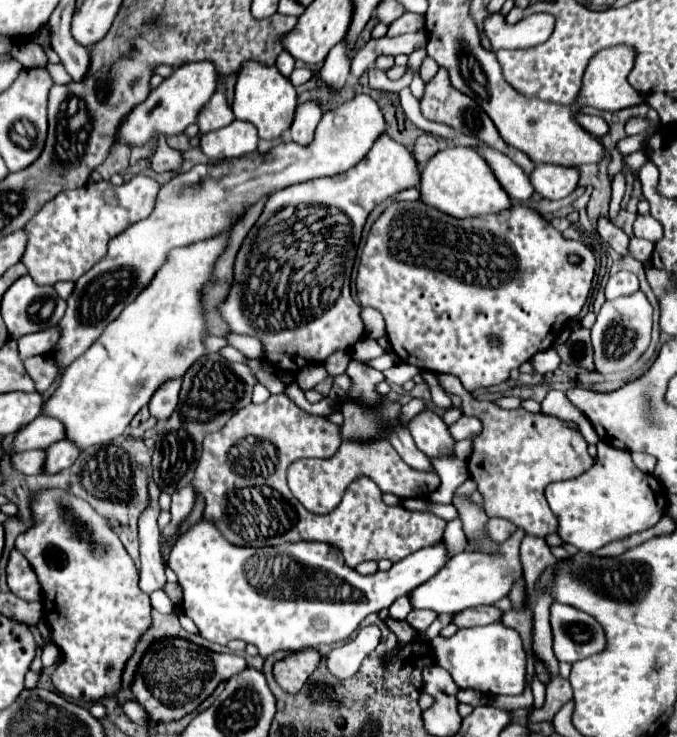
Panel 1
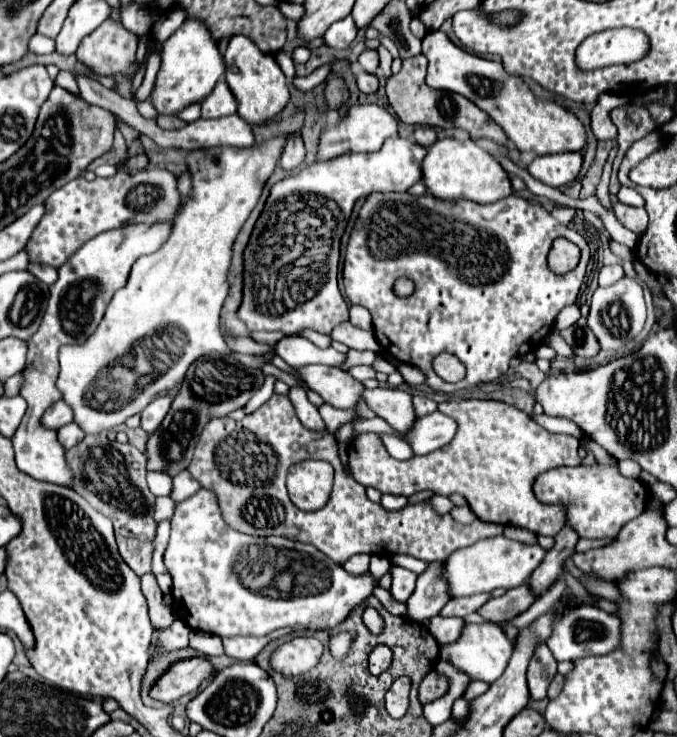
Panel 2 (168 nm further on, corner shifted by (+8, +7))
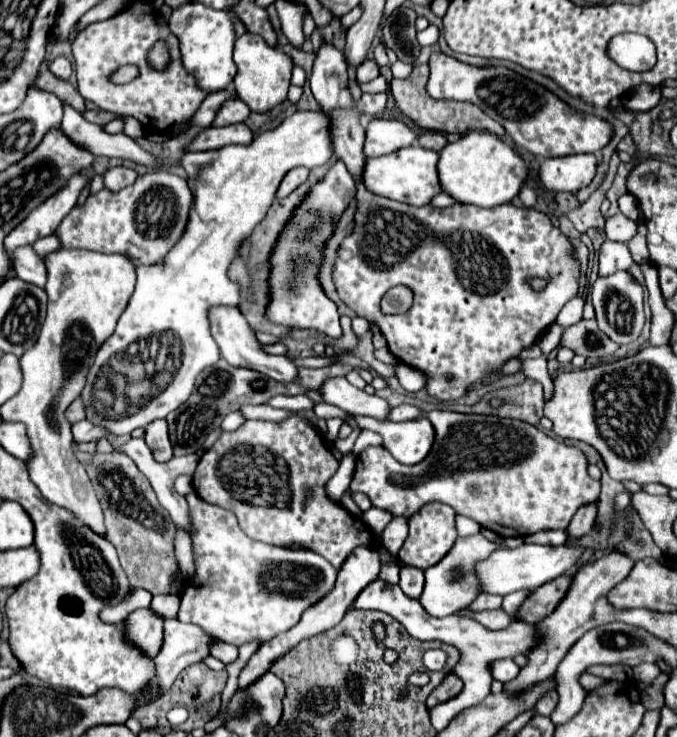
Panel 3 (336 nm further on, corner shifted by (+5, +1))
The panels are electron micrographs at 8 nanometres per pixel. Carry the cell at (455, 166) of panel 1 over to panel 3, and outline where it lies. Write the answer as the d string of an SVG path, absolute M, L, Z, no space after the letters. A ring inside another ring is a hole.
M471 131L461 139L447 143L439 153L437 169L445 193L449 193L459 203L477 207L497 207L509 203L519 195L519 189L529 173L523 159L497 135L487 131Z

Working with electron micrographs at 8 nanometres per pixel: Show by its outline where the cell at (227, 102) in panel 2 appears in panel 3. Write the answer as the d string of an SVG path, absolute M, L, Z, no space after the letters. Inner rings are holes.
M231 99L231 101L227 101L227 103L219 109L217 119L213 121L213 125L219 127L219 125L241 123L241 121L245 121L245 119L249 117L249 113L251 113L251 109L249 109L241 99Z

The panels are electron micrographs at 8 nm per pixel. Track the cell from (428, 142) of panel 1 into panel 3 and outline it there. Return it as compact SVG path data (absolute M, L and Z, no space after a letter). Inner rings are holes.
M427 131L419 137L419 145L425 147L425 149L441 151L447 145L447 137L443 133L437 133L437 131Z

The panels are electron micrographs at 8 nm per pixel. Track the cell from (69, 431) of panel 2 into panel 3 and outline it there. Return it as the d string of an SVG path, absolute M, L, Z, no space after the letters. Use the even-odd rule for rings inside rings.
M89 419L73 425L73 441L99 441L105 435L107 431L103 431L103 427L95 427L95 423L91 423Z

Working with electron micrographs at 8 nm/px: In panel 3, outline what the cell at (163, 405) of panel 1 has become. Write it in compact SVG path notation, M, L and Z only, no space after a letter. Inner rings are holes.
M157 419L147 427L145 433L145 443L153 453L153 459L159 463L165 463L173 457L171 451L171 443L169 443L169 435L167 435L167 423L165 419Z

